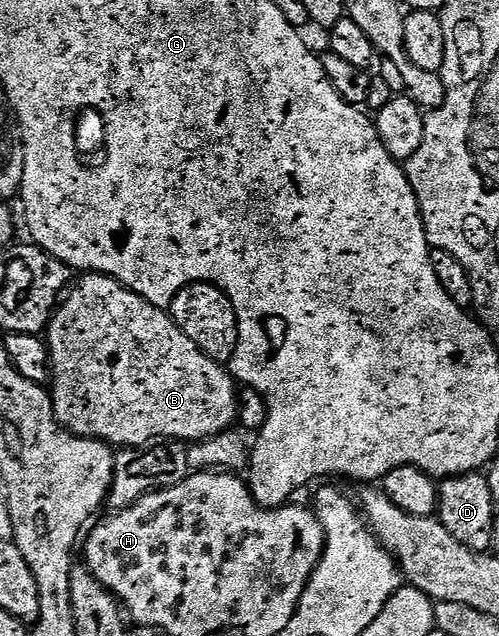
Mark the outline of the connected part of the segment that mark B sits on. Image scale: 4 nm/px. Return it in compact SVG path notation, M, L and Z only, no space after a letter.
M88 273L81 278L83 281L73 286L65 294L64 300L54 310L53 317L44 334L46 346L50 348L50 368L52 370L52 400L54 413L58 417L58 424L71 433L80 437L97 437L111 447L146 447L159 439L169 439L183 443L204 441L207 437L215 437L217 433L225 433L238 420L238 394L236 382L230 376L227 366L213 361L208 355L184 335L183 331L170 317L169 312L157 309L140 295L136 295L121 285L116 279L105 277L102 273Z

